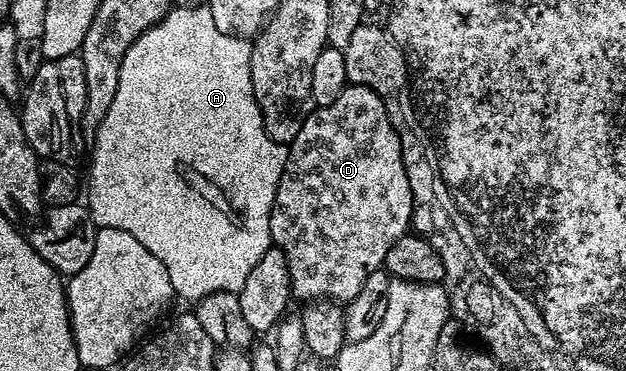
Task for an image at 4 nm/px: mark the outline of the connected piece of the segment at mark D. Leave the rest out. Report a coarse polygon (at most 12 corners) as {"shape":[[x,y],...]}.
{"shape":[[384,101],[290,142],[270,215],[291,296],[346,303],[412,224]]}

